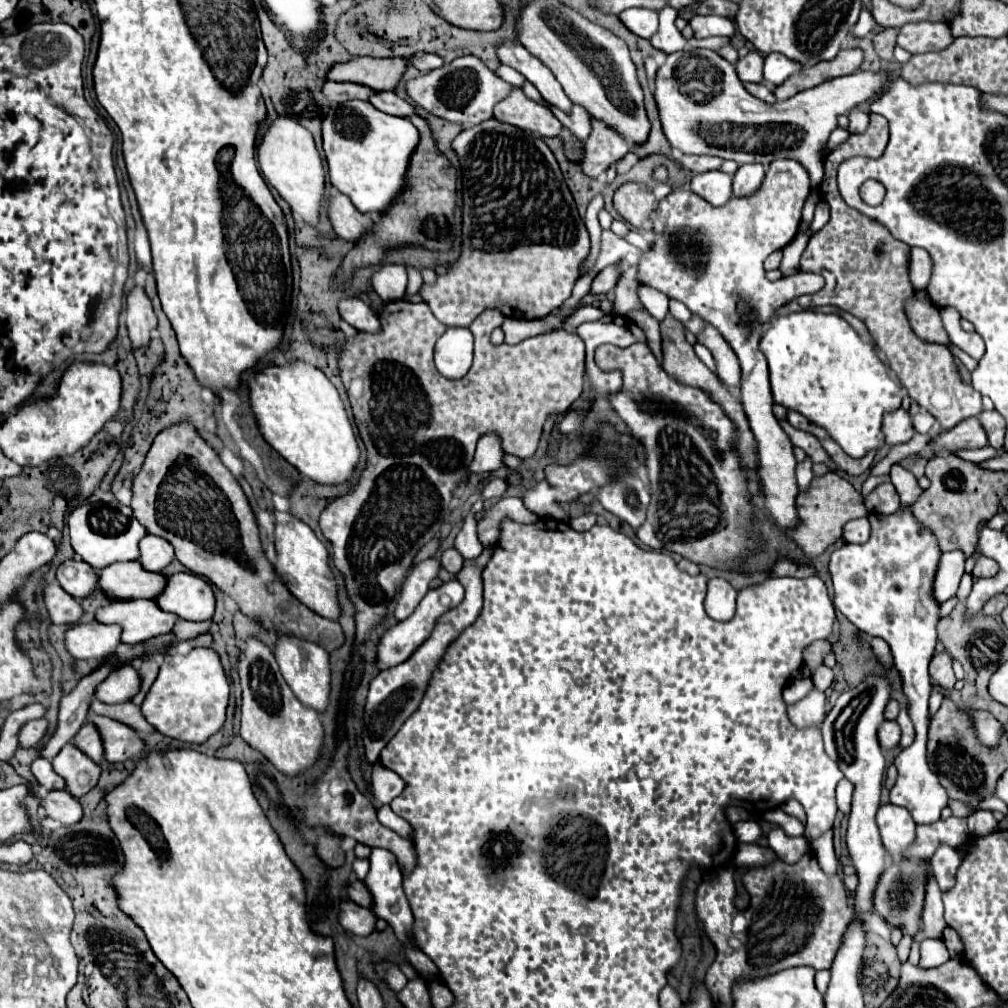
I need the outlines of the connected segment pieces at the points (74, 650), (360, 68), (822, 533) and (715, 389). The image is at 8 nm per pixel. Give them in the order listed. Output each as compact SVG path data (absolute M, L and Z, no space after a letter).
M73 624L67 628L65 632L65 650L73 656L73 658L103 658L111 652L111 648L115 648L115 644L119 644L121 636L121 628L119 626L105 626L105 624Z
M351 58L349 62L337 62L329 68L329 72L325 74L327 80L333 82L355 82L355 84L363 84L369 86L373 90L393 90L397 80L401 78L405 70L405 62L401 58Z
M827 472L821 478L813 478L809 492L797 496L797 512L799 512L801 526L787 534L809 556L819 556L821 552L825 552L827 546L837 542L843 536L843 526L849 520L869 514L863 504L863 496L845 478L841 478L839 474L833 474L833 472Z
M671 314L665 316L665 320L661 320L661 350L663 350L663 368L667 374L671 376L677 376L679 380L685 380L685 384L693 384L705 392L709 392L709 396L713 396L713 400L717 404L723 406L725 414L735 422L737 426L737 432L739 432L739 456L743 458L745 464L755 464L755 440L751 436L751 428L747 424L747 416L743 412L743 406L739 404L739 400L719 382L719 378L697 358L697 354L693 352L693 346L685 340L685 330L683 330L683 324L673 318Z

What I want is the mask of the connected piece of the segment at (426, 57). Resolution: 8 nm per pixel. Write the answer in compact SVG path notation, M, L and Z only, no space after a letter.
M425 52L415 54L415 56L411 58L411 62L413 62L415 68L421 70L421 72L429 72L429 70L433 70L433 68L441 68L441 66L443 66L443 58L439 58L437 54L425 54Z

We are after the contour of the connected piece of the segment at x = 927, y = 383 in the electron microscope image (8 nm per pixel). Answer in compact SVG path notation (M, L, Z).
M869 114L869 128L863 134L851 134L847 142L839 144L827 158L823 160L825 176L821 184L821 198L831 206L831 220L811 236L803 256L801 270L815 272L825 278L825 286L821 292L811 296L801 296L797 302L803 308L809 306L837 306L847 310L855 318L859 318L877 348L885 354L889 368L897 374L899 382L907 388L909 396L925 410L929 410L935 420L943 428L953 428L961 420L971 416L979 416L983 410L981 394L975 392L971 384L965 384L955 368L953 354L939 344L921 342L915 332L911 332L909 320L903 312L905 300L913 294L911 282L907 280L907 252L911 250L907 244L895 240L887 228L879 228L867 216L847 208L843 198L839 196L835 176L837 166L853 156L869 156L879 158L889 142L889 126L887 120L879 114Z

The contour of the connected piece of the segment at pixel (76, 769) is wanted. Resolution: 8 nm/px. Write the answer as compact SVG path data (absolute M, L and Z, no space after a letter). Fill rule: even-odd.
M71 742L63 748L63 752L59 752L59 756L55 756L51 764L53 770L65 780L65 790L73 798L87 794L97 784L101 774L101 768L91 758L83 756L83 752L71 748Z

